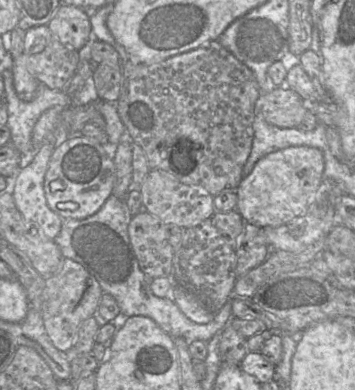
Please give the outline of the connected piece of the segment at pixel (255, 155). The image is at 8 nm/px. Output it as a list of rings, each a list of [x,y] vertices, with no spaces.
[[[258,112],[254,118],[253,123],[253,130],[254,130],[254,137],[253,137],[253,143],[252,143],[252,149],[250,152],[250,155],[243,167],[243,177],[249,175],[256,162],[266,156],[269,153],[272,153],[274,151],[284,149],[287,147],[292,146],[308,146],[317,148],[322,151],[323,157],[325,158],[324,149],[329,149],[327,144],[327,138],[326,138],[326,127],[327,125],[324,125],[322,123],[319,123],[315,129],[311,131],[303,131],[295,128],[280,128],[274,125],[269,124],[263,114],[261,112]]]

